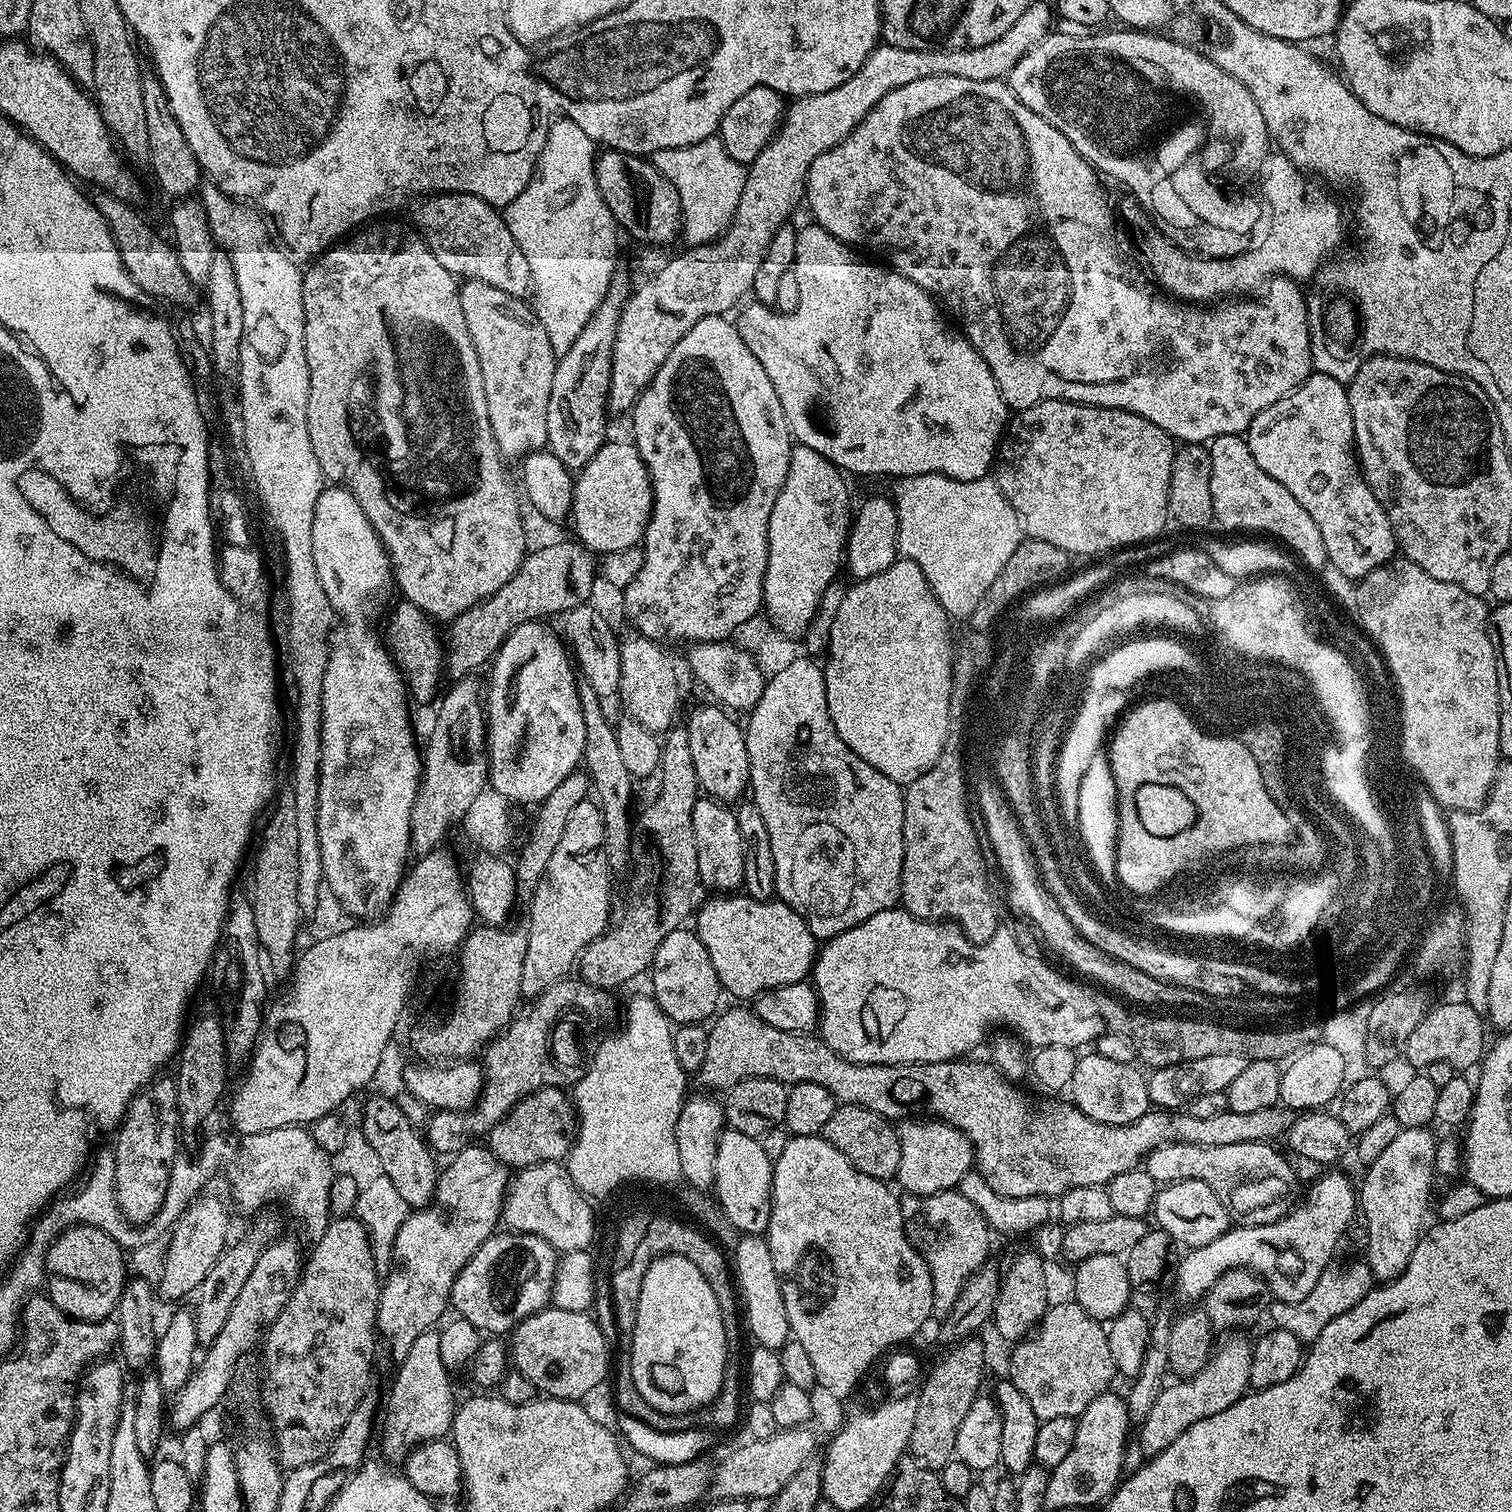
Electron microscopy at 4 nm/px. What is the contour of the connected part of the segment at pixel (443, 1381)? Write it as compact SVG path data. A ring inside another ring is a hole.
M433 1330L422 1334L414 1342L414 1346L410 1346L410 1350L406 1350L406 1358L399 1361L396 1377L392 1380L392 1389L388 1392L388 1409L383 1409L382 1424L384 1420L384 1429L379 1429L378 1444L380 1440L379 1455L383 1457L389 1465L403 1465L411 1452L420 1444L424 1444L427 1440L439 1440L447 1437L452 1430L452 1420L456 1417L456 1409L458 1407L458 1399L452 1393L452 1380L450 1370L442 1362L442 1345L438 1343L440 1337L439 1331Z

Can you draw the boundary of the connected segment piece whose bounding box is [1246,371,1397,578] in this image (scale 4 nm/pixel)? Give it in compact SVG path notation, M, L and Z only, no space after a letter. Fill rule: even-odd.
M1313 371L1304 383L1274 402L1274 406L1266 406L1266 410L1262 410L1262 414L1250 422L1246 439L1250 454L1254 454L1254 462L1258 462L1258 466L1262 466L1262 470L1266 470L1274 482L1282 482L1282 486L1286 486L1286 490L1298 498L1306 514L1314 518L1322 533L1322 542L1326 542L1328 564L1334 566L1336 572L1359 578L1393 559L1397 546L1392 527L1378 498L1374 498L1370 486L1364 481L1364 473L1360 470L1354 451L1352 415L1345 385L1326 374Z

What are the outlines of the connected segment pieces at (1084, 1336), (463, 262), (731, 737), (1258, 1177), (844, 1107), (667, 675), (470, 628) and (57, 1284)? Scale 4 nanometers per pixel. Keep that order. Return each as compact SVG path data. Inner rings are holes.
M1053 1303L1040 1319L1034 1331L1015 1345L1012 1357L1008 1360L1007 1379L1012 1381L1022 1394L1026 1394L1034 1414L1042 1422L1050 1418L1078 1418L1102 1393L1109 1391L1112 1376L1117 1375L1114 1358L1110 1358L1110 1342L1105 1325L1094 1319L1082 1306Z
M461 192L432 194L424 202L416 216L418 235L452 276L486 282L486 286L494 286L494 290L517 298L531 293L530 262L526 262L526 254L522 254L497 209L482 198Z
M715 702L700 704L688 716L688 745L690 758L694 758L697 785L703 795L721 802L739 801L740 795L750 788L748 778L748 755L744 741L744 728L731 720L733 717L721 705Z
M1238 1142L1237 1144L1231 1144L1230 1146L1210 1146L1209 1148L1203 1148L1202 1146L1194 1146L1193 1144L1167 1144L1166 1146L1158 1146L1154 1151L1149 1154L1143 1161L1142 1167L1145 1172L1150 1174L1150 1178L1156 1180L1157 1185L1163 1186L1166 1184L1173 1184L1179 1180L1201 1180L1206 1182L1206 1186L1210 1186L1210 1190L1214 1190L1214 1194L1218 1194L1218 1198L1222 1202L1222 1206L1226 1206L1229 1217L1237 1225L1247 1226L1250 1224L1269 1224L1275 1220L1280 1220L1282 1217L1287 1216L1298 1203L1298 1192L1296 1196L1296 1172L1288 1165L1288 1160L1280 1152L1275 1152L1271 1143L1265 1142L1259 1144L1258 1142Z
M840 1104L830 1114L830 1122L826 1122L822 1133L839 1152L862 1174L870 1174L875 1180L891 1181L898 1170L898 1158L902 1158L900 1149L900 1133L893 1121L885 1116L874 1114L874 1110L866 1110L857 1104Z
M630 632L630 635L621 637L620 643L620 690L618 700L624 703L624 708L631 719L636 720L651 732L664 734L673 727L672 719L680 708L680 684L676 681L676 668L672 660L663 652L661 645L650 640L637 632Z
M575 539L560 540L557 544L544 544L541 548L534 549L533 552L531 549L525 555L514 578L510 578L510 582L506 582L506 586L502 586L502 590L498 590L487 600L476 603L473 608L467 608L451 621L452 633L449 636L447 633L446 636L446 644L450 649L446 656L447 675L452 678L470 676L477 671L475 668L480 668L483 664L485 667L496 655L496 649L499 648L500 643L520 624L524 624L528 620L543 621L548 618L544 616L552 616L555 612L563 614L580 604L589 603L593 599L591 597L592 587L595 586L596 580L598 584L597 557Z
M75 1224L57 1236L46 1254L46 1295L76 1320L107 1320L122 1298L126 1283L126 1252L108 1232L89 1224Z

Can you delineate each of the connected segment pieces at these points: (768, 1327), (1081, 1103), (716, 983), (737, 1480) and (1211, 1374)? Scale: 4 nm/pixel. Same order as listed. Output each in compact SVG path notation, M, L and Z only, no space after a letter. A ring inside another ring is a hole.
M741 1235L731 1253L730 1264L734 1269L735 1287L742 1301L742 1320L746 1325L747 1335L749 1332L756 1339L755 1343L759 1347L779 1350L790 1338L790 1329L782 1298L782 1286L774 1270L774 1258L770 1258L767 1239L763 1235Z
M1095 1054L1081 1055L1074 1066L1074 1078L1070 1078L1067 1086L1067 1091L1072 1092L1071 1103L1099 1124L1133 1124L1150 1111L1148 1081L1145 1073L1139 1070L1135 1063L1114 1062Z
M684 926L675 928L673 932L666 934L666 938L662 938L662 946L658 946L650 969L650 995L669 1021L676 1026L707 1021L717 1011L716 1003L722 997L720 979L718 974L714 974L714 962L710 962L706 946L702 946L695 931L688 929L687 932L686 929Z
M808 1426L803 1428L782 1428L765 1440L749 1439L748 1444L734 1449L720 1465L718 1463L715 1465L710 1485L711 1495L716 1500L771 1501L782 1490L782 1486L786 1486L786 1482L790 1482L790 1478L794 1478L794 1474L798 1474L798 1470L802 1470L802 1466L813 1459L812 1451L816 1448L816 1436L810 1429L811 1427Z
M1232 1330L1221 1335L1214 1348L1214 1355L1208 1360L1208 1364L1198 1374L1187 1378L1177 1379L1176 1384L1169 1383L1158 1394L1158 1402L1154 1402L1150 1414L1146 1414L1146 1422L1139 1425L1140 1448L1145 1452L1145 1457L1151 1458L1158 1455L1178 1434L1182 1434L1194 1422L1202 1422L1202 1418L1210 1418L1226 1406L1234 1406L1249 1391L1250 1385L1250 1358L1252 1357L1251 1339L1247 1340L1245 1333L1240 1330Z

